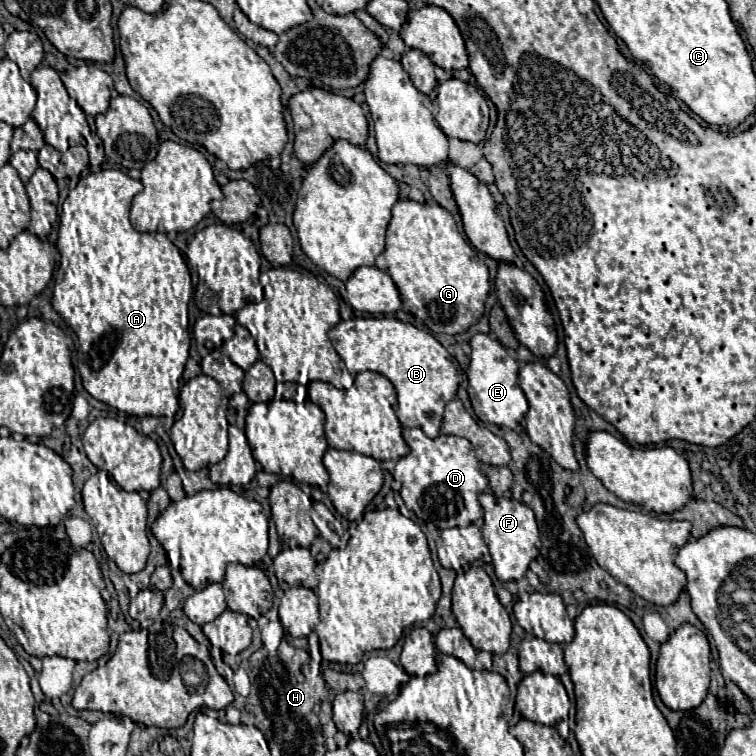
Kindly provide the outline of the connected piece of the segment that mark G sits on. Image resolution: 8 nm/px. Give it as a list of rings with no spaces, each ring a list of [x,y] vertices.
[[[398,201],[394,205],[392,221],[386,233],[386,249],[376,259],[376,267],[392,277],[392,281],[400,291],[404,307],[412,315],[422,319],[424,325],[434,333],[448,333],[448,335],[464,333],[484,315],[484,305],[490,291],[488,267],[476,255],[472,245],[462,237],[454,217],[436,203],[420,205],[416,201]]]

